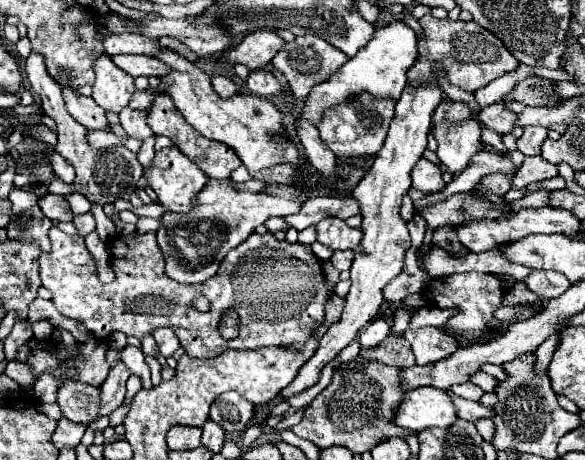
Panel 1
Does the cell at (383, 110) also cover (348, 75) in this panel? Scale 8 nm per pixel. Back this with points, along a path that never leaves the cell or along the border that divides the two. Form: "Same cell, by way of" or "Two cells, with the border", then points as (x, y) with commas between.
Two cells, with the border (339, 105), (349, 103), (351, 100), (356, 99), (357, 96), (361, 96), (363, 92), (371, 93), (371, 96), (379, 97), (383, 100), (397, 100)

